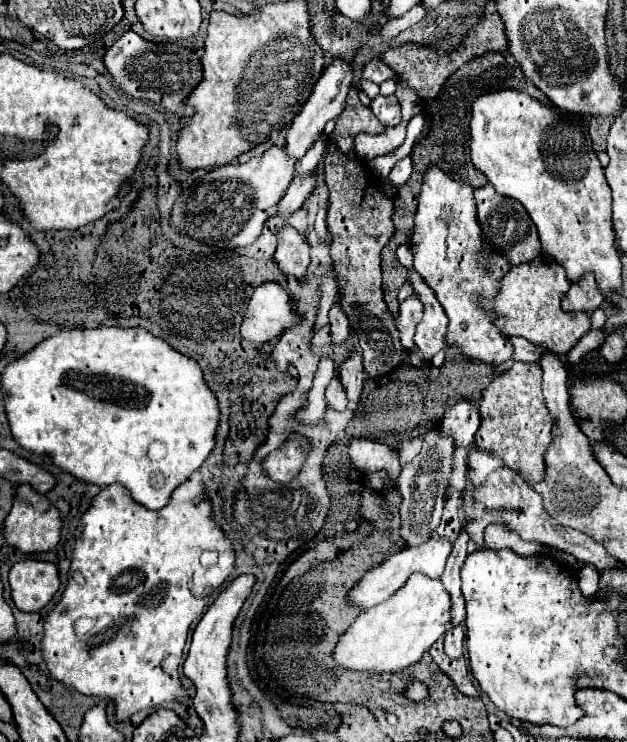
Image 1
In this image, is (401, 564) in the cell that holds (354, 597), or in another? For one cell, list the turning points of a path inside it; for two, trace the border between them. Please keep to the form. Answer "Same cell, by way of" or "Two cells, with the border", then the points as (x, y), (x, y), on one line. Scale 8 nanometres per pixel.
Same cell, by way of (377, 583)

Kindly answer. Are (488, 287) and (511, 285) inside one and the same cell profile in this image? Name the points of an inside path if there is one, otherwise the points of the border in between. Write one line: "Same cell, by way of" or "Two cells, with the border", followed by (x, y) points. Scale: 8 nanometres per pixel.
Two cells, with the border (495, 315), (494, 312), (487, 311), (483, 306), (480, 306), (480, 300), (495, 299), (500, 291), (503, 277), (512, 269), (512, 266)

